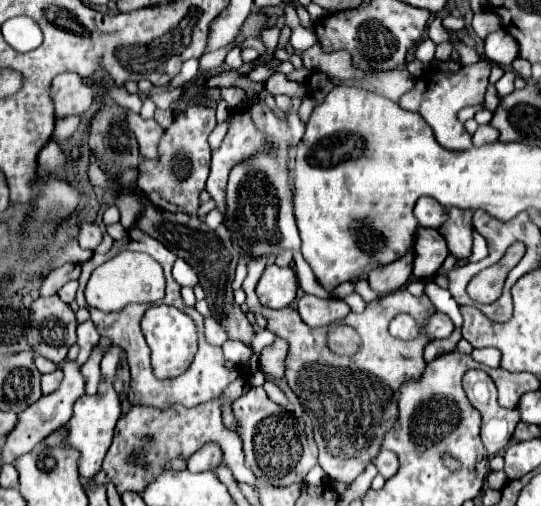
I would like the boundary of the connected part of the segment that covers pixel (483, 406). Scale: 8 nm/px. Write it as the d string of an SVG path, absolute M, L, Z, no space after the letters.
M470 369L464 375L464 391L468 401L482 415L482 443L490 455L498 455L508 441L520 421L520 413L516 409L504 409L496 401L496 385L490 375L482 369Z

